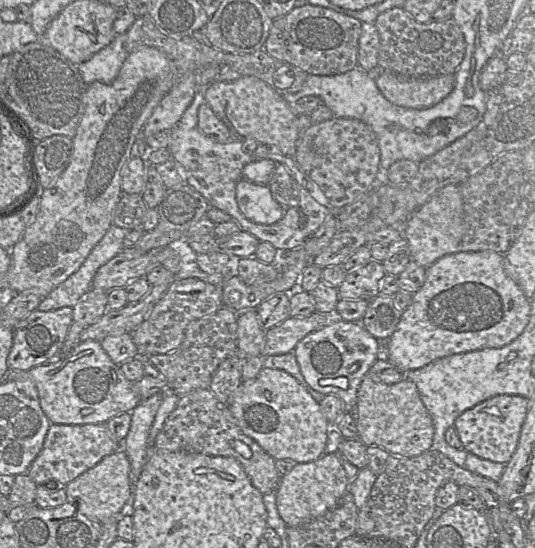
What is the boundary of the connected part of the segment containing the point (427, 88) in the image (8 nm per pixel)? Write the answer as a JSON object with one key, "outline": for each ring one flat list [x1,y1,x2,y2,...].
{"outline":[[381,72,376,84,382,95,392,104,410,109,430,108,454,88,454,74,432,77,404,77,391,72]]}

